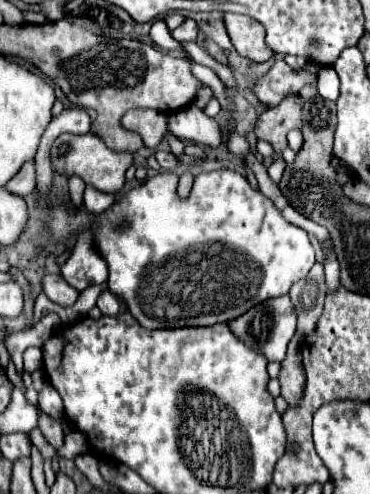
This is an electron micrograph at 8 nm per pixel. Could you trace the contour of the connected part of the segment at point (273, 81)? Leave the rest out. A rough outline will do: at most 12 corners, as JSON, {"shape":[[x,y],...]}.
{"shape":[[276,61],[256,85],[256,97],[274,107],[288,93],[300,93],[316,75],[294,73]]}

